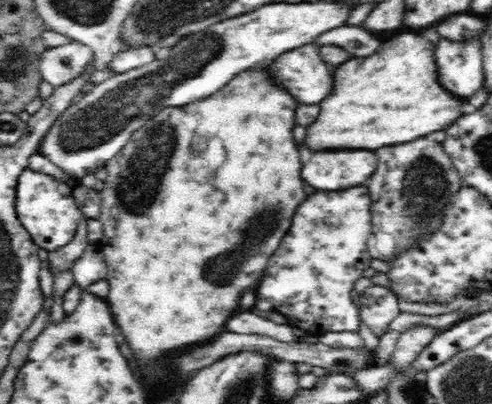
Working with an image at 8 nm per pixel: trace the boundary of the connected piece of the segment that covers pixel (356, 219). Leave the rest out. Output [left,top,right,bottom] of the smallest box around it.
[255,185,373,337]

